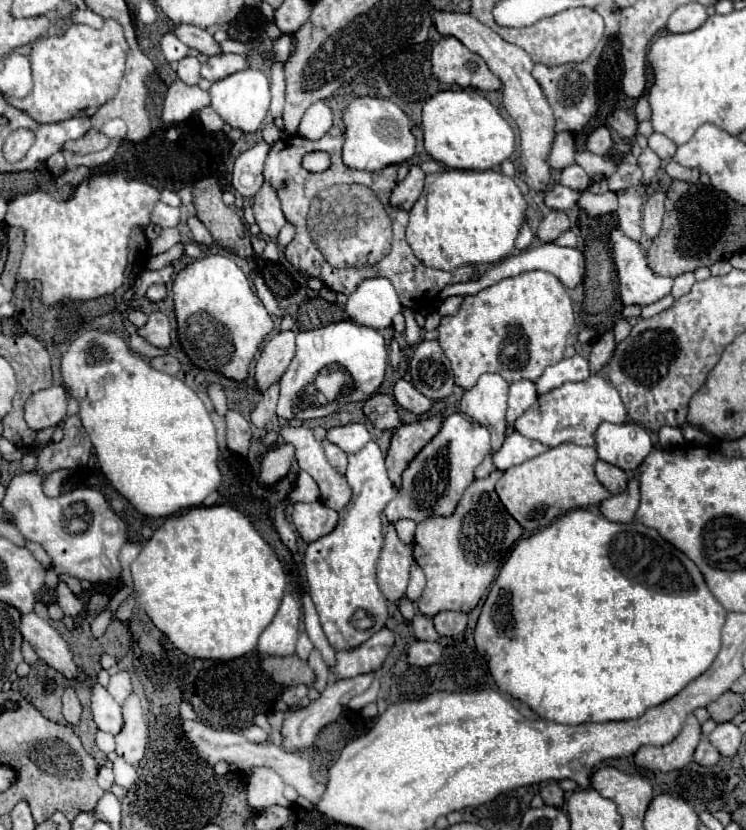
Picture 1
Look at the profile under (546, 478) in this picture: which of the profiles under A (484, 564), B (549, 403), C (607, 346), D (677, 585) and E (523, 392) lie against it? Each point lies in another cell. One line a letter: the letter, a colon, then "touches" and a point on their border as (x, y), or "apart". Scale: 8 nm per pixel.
A: touches (504, 506)
B: touches (574, 444)
C: apart
D: touches (558, 517)
E: apart

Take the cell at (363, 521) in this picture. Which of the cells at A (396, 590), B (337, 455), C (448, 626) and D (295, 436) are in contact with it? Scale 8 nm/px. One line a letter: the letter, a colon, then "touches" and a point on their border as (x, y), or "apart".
A: touches (377, 562)
B: touches (347, 463)
C: apart
D: touches (351, 492)

